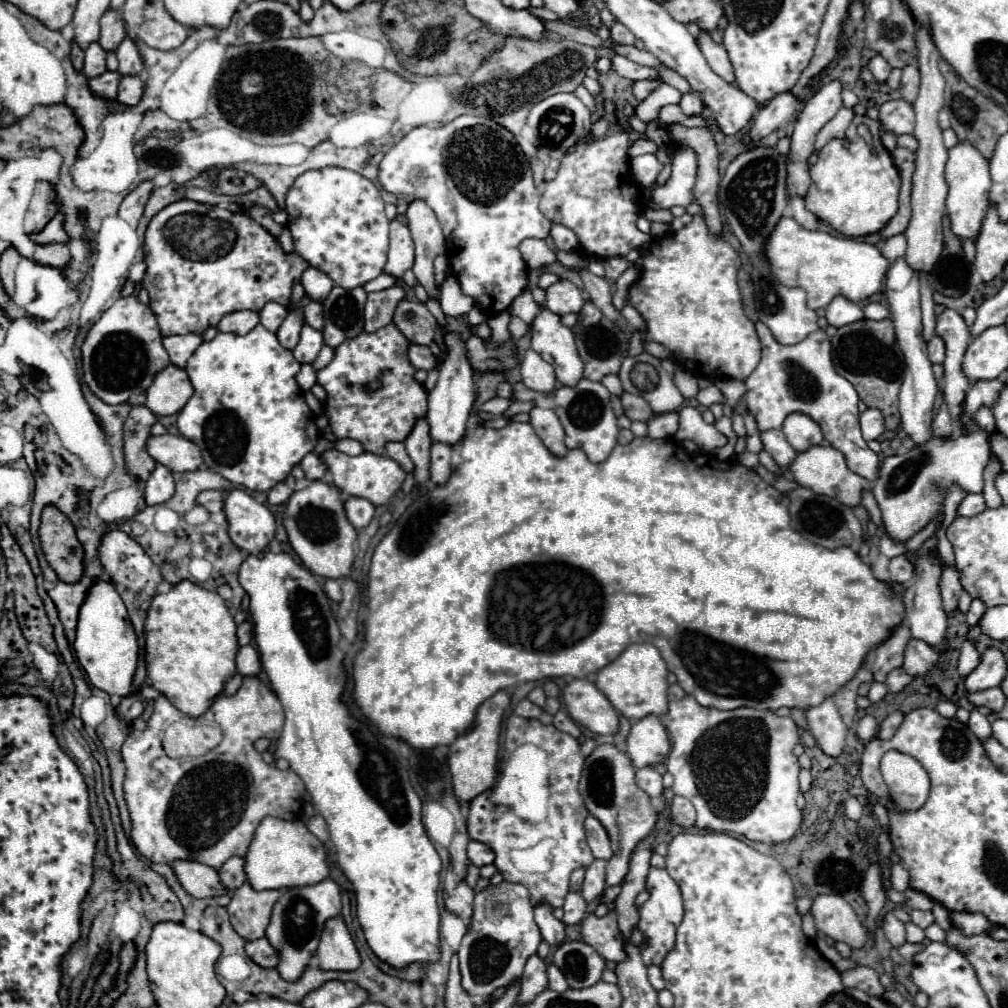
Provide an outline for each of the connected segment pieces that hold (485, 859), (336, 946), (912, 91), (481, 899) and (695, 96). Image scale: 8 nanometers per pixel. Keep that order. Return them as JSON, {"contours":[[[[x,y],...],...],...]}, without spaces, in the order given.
{"contours":[[[[470,841],[470,845],[468,845],[468,859],[476,867],[482,867],[482,865],[488,865],[488,863],[494,861],[494,853],[492,853],[492,849],[488,845],[484,845],[480,841]]],[[[342,915],[332,917],[328,925],[324,925],[324,933],[318,945],[320,969],[334,969],[334,971],[352,971],[360,967],[360,955],[356,945],[344,925]]],[[[906,65],[902,69],[902,85],[900,85],[900,95],[908,101],[914,103],[916,95],[918,95],[918,87],[920,87],[920,73],[916,65]]],[[[502,881],[500,885],[488,885],[484,891],[476,893],[472,927],[464,935],[458,951],[462,987],[470,995],[478,995],[486,1001],[496,987],[508,987],[522,975],[526,959],[536,953],[542,941],[532,907],[524,885]]],[[[688,93],[688,95],[682,95],[682,101],[680,101],[680,109],[684,111],[684,115],[690,115],[690,117],[694,117],[694,115],[700,115],[702,113],[702,105],[704,105],[704,101],[702,101],[702,97],[700,97],[700,93]]]]}

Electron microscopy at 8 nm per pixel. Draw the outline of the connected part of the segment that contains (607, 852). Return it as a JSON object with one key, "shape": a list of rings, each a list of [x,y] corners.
{"shape":[[[592,815],[586,817],[584,821],[584,829],[586,829],[586,837],[588,837],[588,845],[592,849],[592,855],[596,859],[604,859],[608,861],[612,857],[612,847],[610,847],[610,837],[606,833],[606,829],[600,825],[600,821]]]}

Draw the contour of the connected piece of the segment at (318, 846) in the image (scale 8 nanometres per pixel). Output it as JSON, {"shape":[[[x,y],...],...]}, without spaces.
{"shape":[[[278,817],[262,819],[246,853],[246,877],[256,891],[314,885],[328,879],[328,875],[330,865],[326,849],[322,841],[308,831],[304,821],[284,821]]]}

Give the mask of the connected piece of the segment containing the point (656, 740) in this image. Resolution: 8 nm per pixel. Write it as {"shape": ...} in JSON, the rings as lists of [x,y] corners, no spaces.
{"shape":[[[648,715],[636,721],[628,735],[628,757],[634,767],[662,763],[670,753],[670,739],[658,715]]]}

